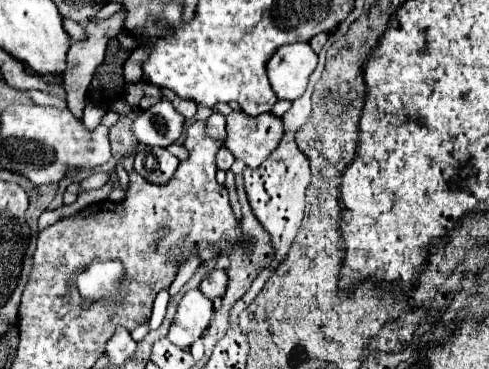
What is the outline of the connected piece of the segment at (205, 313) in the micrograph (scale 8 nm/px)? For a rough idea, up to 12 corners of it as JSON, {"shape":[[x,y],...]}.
{"shape":[[200,290],[180,300],[168,340],[190,348],[208,328],[212,302]]}

